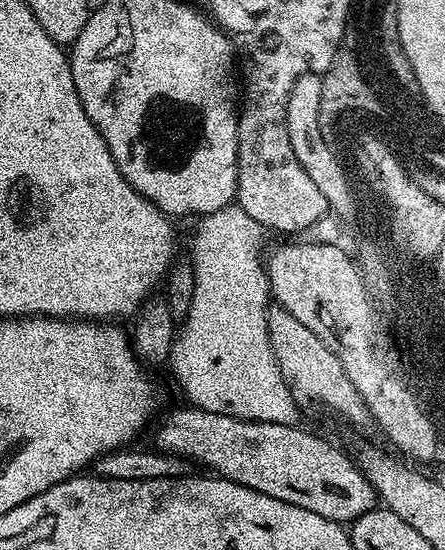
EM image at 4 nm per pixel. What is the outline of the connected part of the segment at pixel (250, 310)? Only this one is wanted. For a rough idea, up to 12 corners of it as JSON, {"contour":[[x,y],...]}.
{"contour":[[200,216],[167,367],[192,406],[294,426],[263,228]]}

